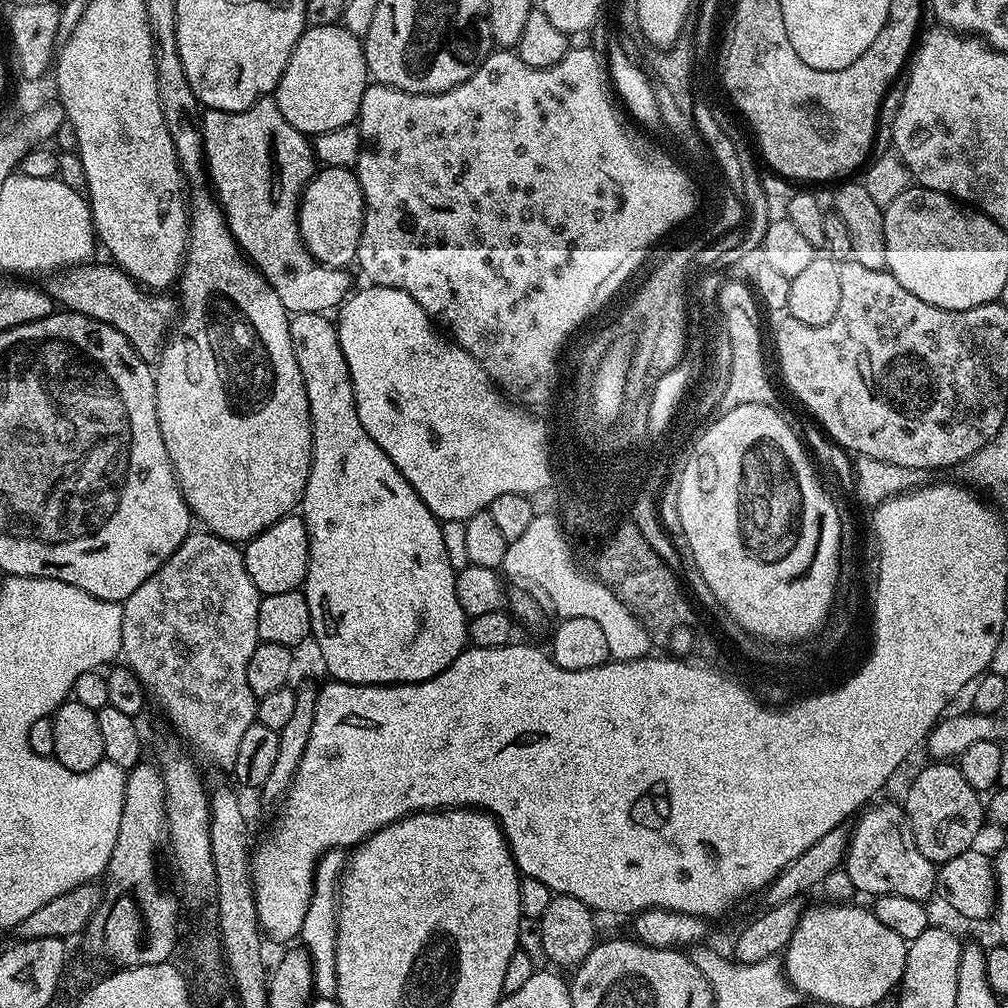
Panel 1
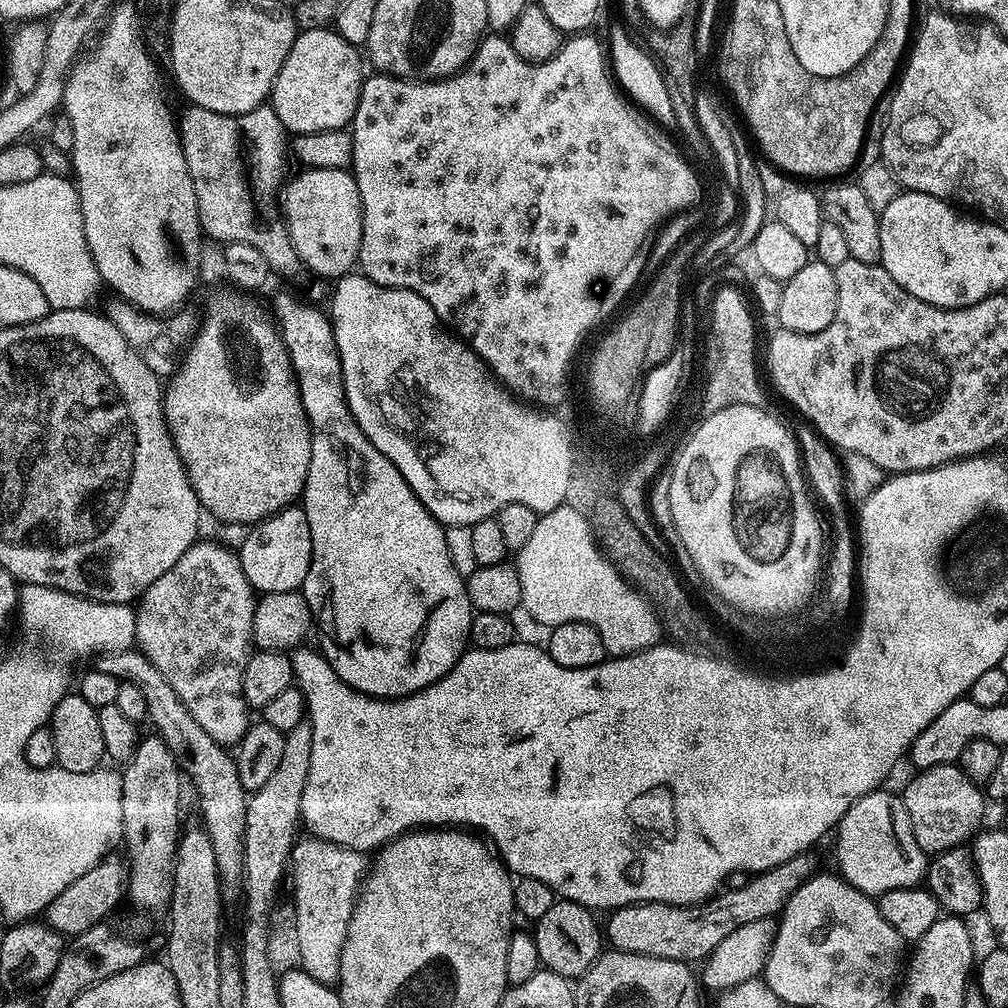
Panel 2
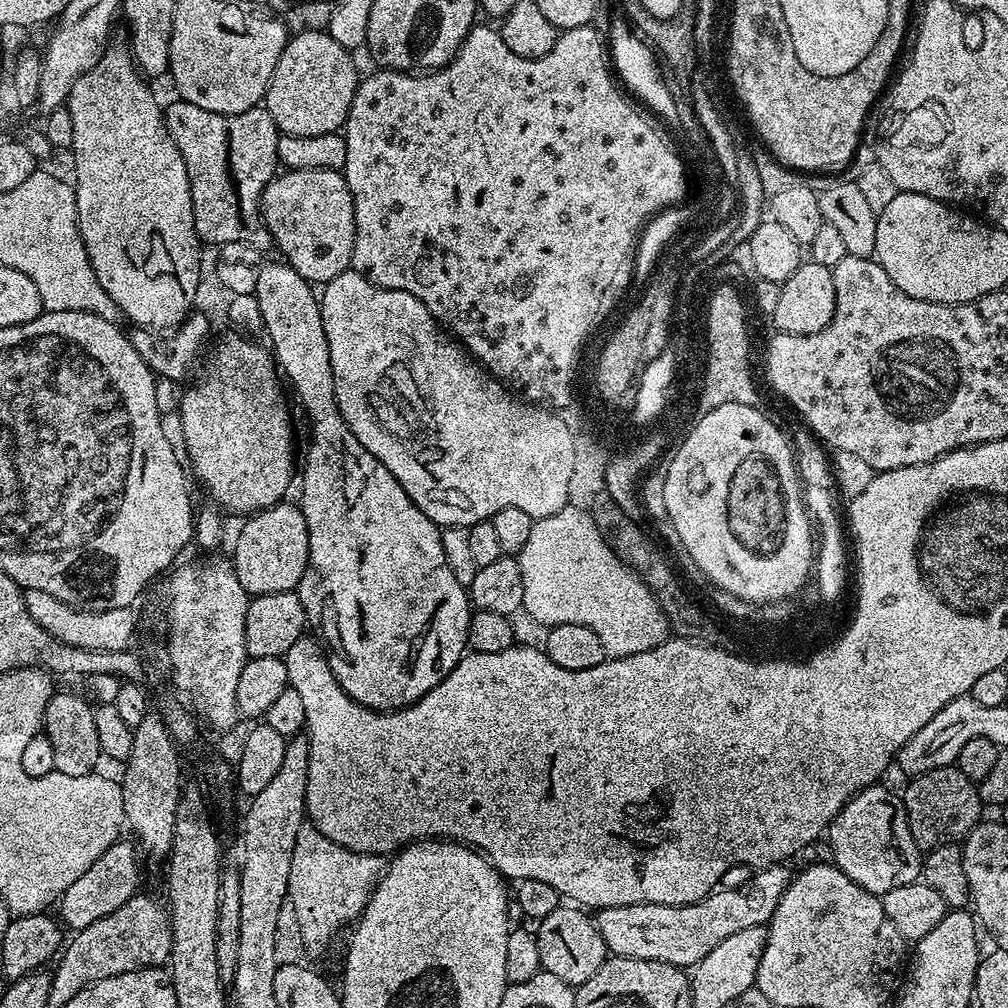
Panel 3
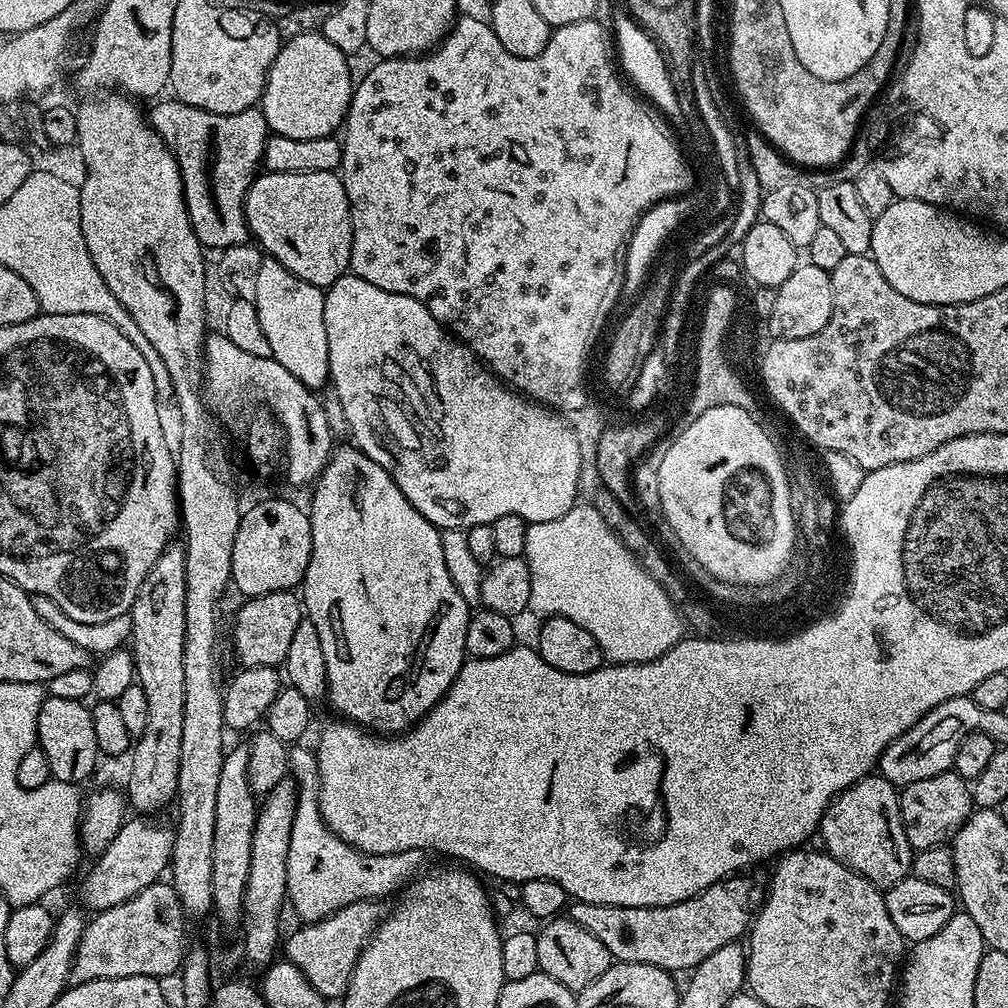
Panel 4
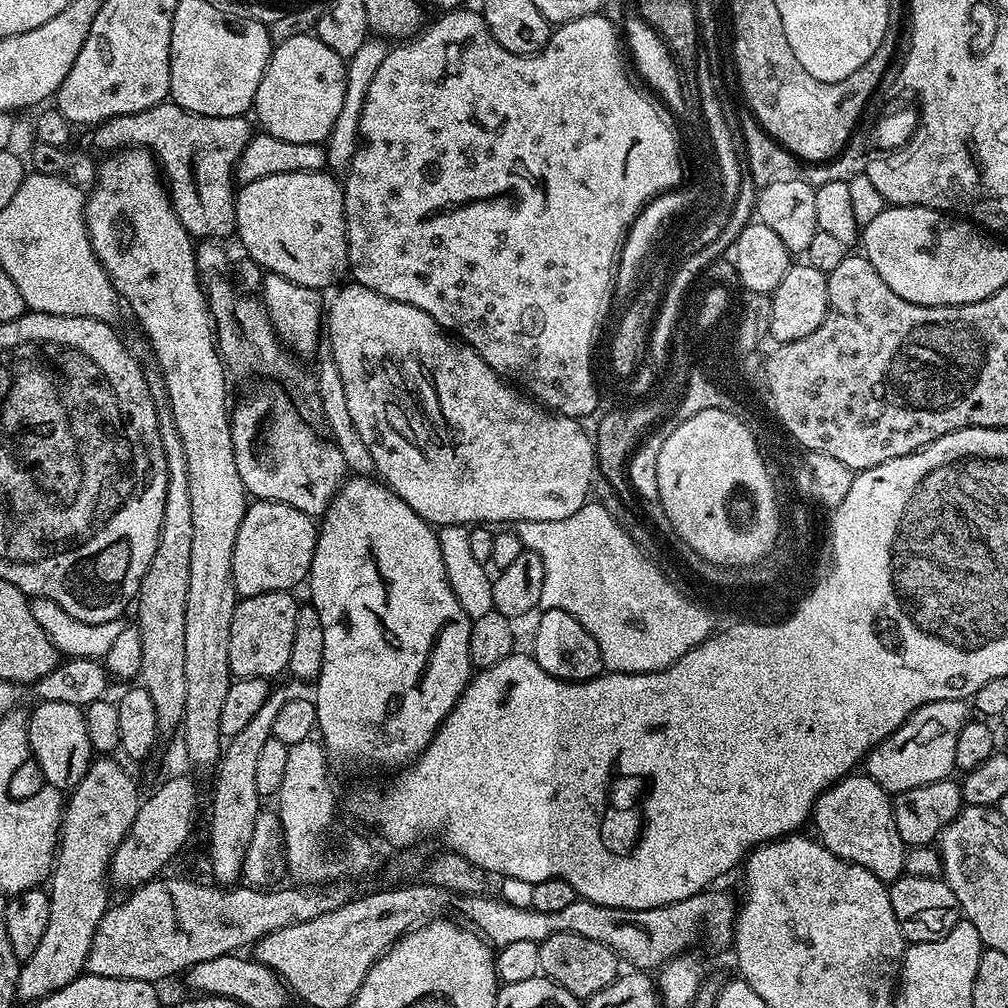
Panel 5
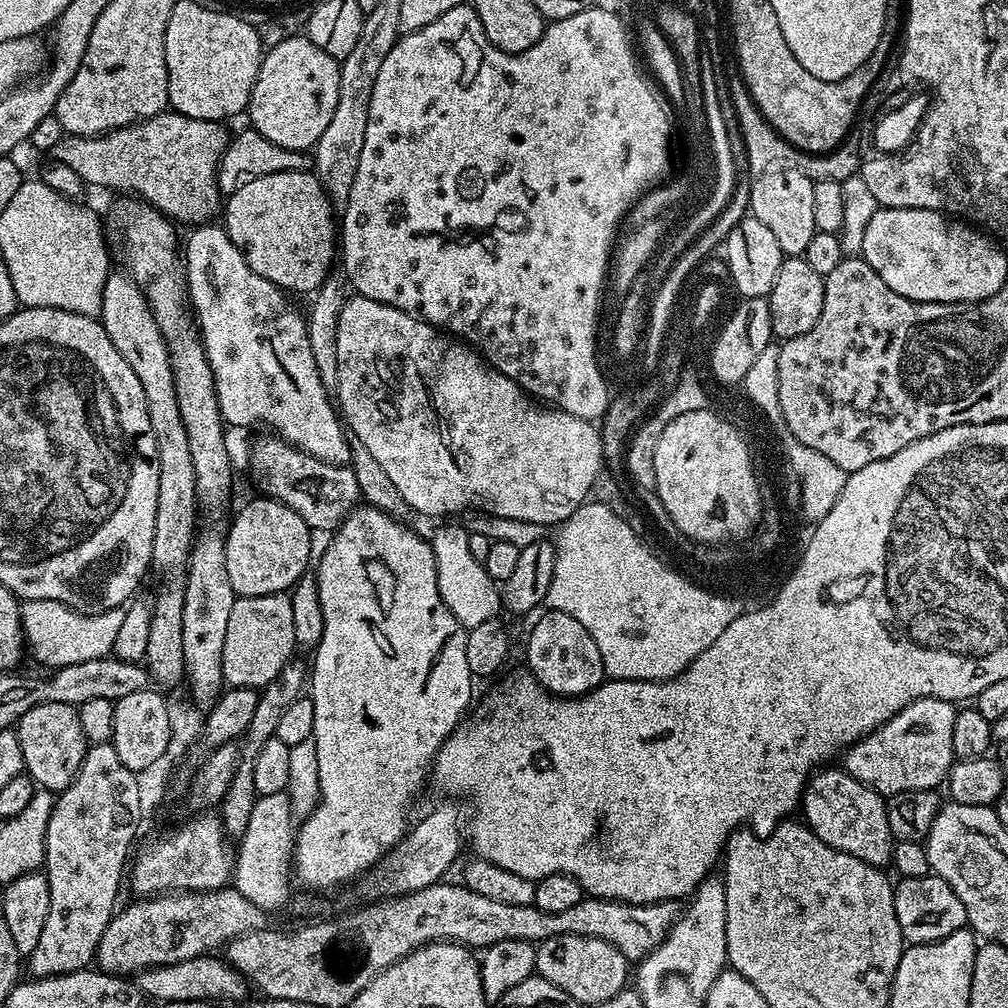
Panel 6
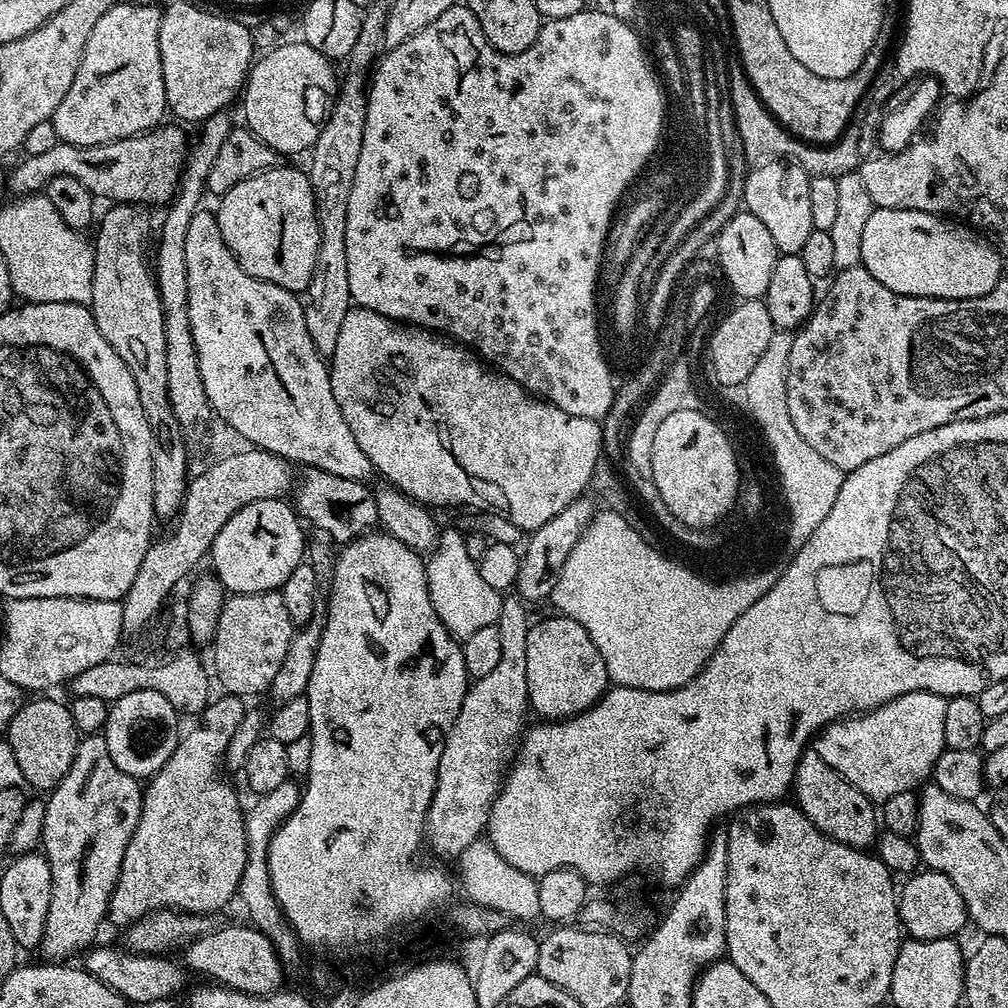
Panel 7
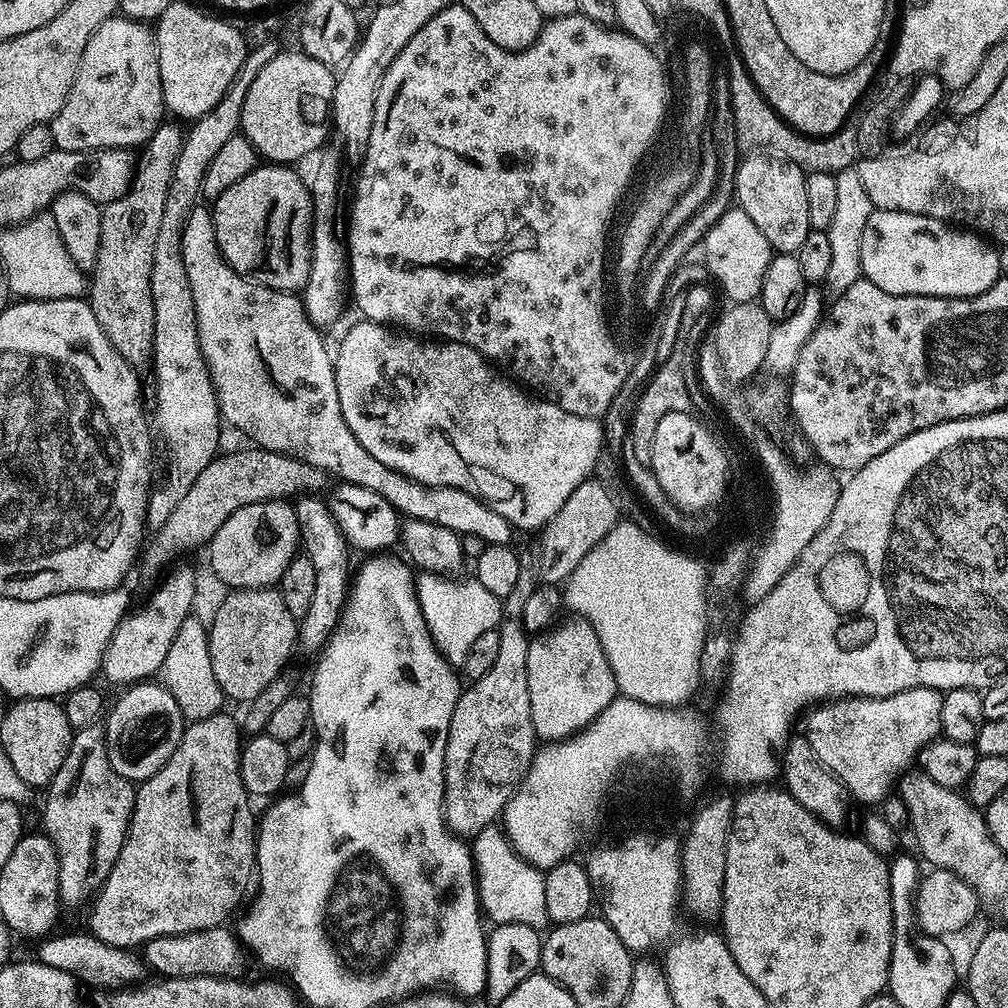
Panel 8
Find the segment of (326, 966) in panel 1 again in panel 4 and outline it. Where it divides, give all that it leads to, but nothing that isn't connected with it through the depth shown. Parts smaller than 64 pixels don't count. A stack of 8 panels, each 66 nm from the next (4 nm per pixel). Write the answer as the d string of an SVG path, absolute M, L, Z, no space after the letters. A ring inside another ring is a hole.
M304 744L289 749L289 769L297 783L294 823L286 858L287 899L303 923L324 920L330 914L356 901L381 899L415 879L426 867L425 849L404 850L398 854L370 855L350 847L325 826L317 790L315 751Z

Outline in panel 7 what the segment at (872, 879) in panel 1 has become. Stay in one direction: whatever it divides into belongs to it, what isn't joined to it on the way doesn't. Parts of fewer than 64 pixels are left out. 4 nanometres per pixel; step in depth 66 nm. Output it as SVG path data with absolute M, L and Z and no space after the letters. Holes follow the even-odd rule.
M809 746L800 755L796 773L792 779L794 803L796 807L830 838L842 842L851 848L868 850L878 839L878 808L877 805L862 790L850 786L846 778L842 778L816 753L815 747Z

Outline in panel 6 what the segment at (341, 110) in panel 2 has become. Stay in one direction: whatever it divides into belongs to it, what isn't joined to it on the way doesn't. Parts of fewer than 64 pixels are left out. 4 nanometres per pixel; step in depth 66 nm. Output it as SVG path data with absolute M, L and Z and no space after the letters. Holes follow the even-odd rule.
M297 34L286 38L286 42L278 42L278 46L267 49L263 53L258 70L258 78L252 87L250 102L246 109L251 127L261 132L270 142L278 146L286 146L290 150L315 149L318 138L322 138L322 130L330 126L330 118L334 114L334 106L338 106L338 78L340 77L340 61L335 60L326 50L318 50L307 35Z

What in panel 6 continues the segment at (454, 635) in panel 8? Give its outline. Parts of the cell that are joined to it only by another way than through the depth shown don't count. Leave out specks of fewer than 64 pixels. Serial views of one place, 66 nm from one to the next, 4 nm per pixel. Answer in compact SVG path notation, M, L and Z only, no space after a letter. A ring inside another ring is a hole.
M452 522L441 523L444 525L433 536L430 536L432 553L436 559L436 569L438 570L438 590L442 594L442 602L446 602L450 614L454 614L454 618L458 618L458 622L462 622L465 628L470 629L478 626L478 622L497 619L499 612L496 611L501 611L502 596L498 591L497 581L492 580L484 569L483 563L478 558L474 558L474 554L470 554L469 529L463 528L460 524L448 523Z

